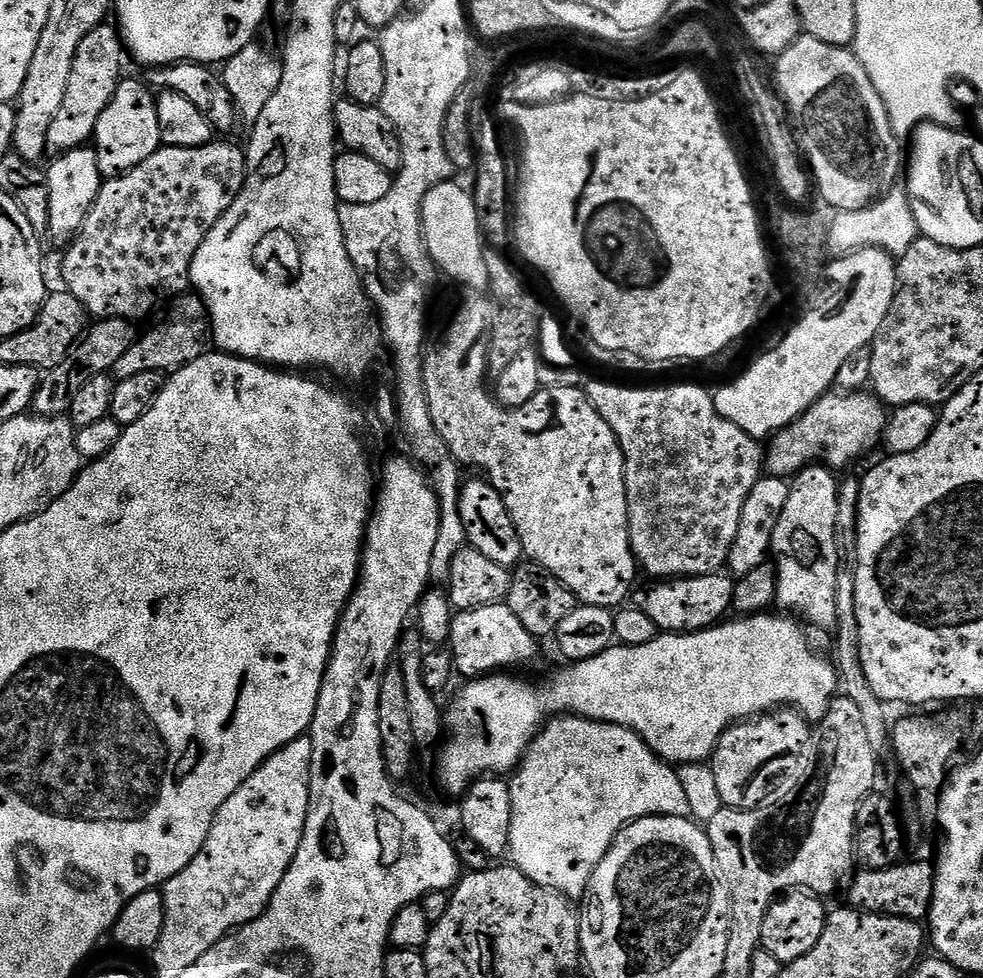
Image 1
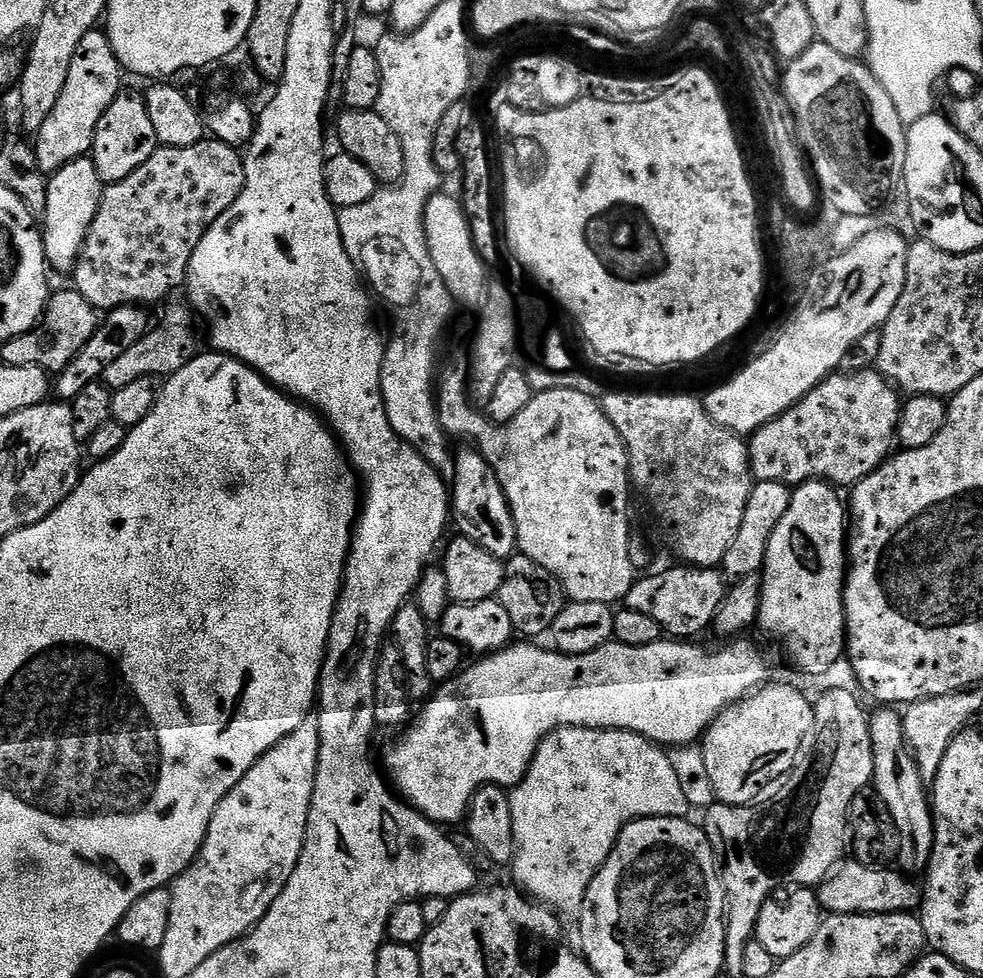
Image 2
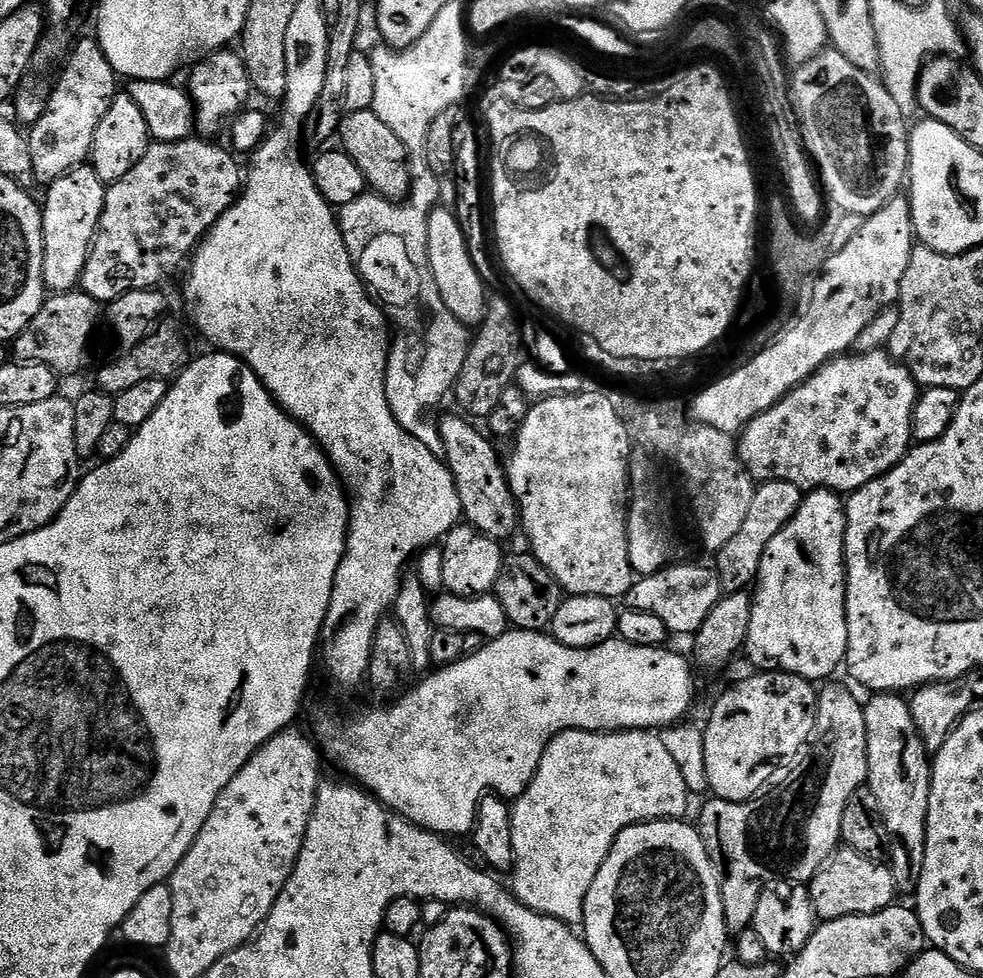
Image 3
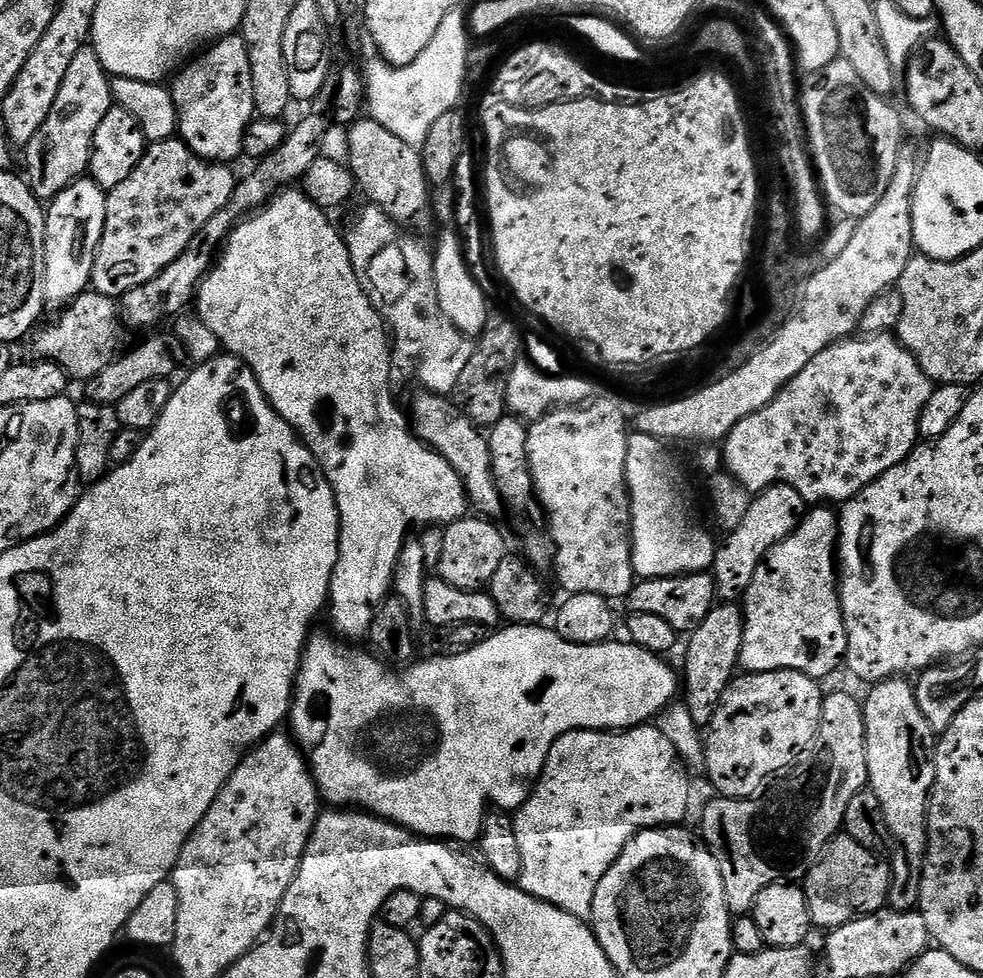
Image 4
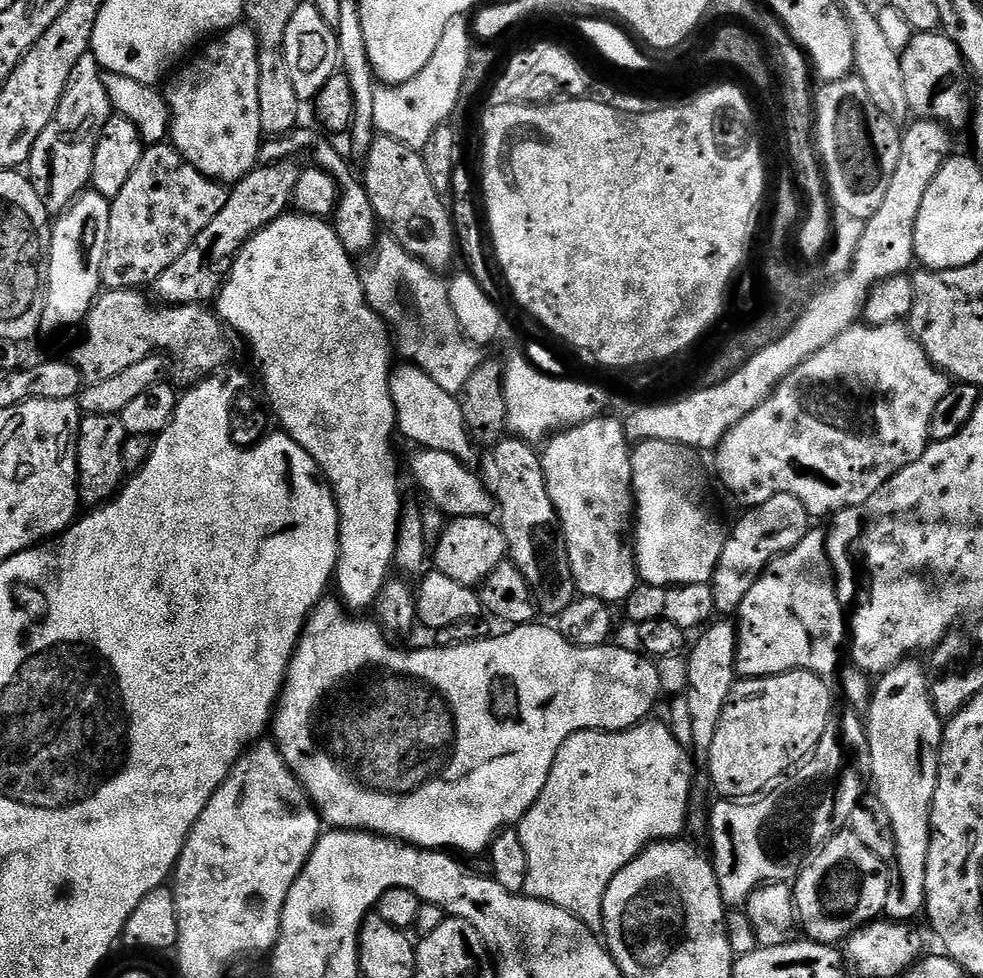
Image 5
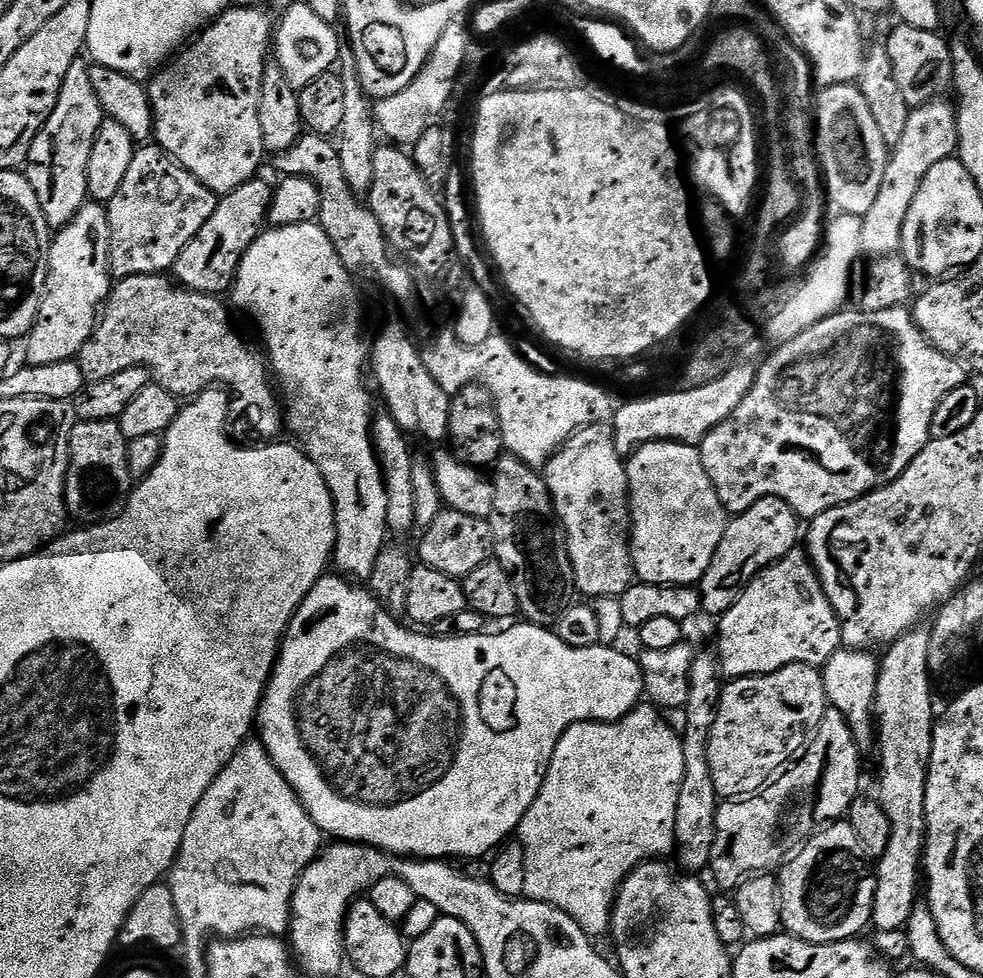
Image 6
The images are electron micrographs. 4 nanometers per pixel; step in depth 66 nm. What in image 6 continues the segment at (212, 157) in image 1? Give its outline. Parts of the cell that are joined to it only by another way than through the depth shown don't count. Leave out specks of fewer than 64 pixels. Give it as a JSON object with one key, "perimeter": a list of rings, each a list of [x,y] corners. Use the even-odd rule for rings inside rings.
{"perimeter":[[[159,146],[137,147],[134,158],[130,162],[130,170],[126,170],[126,179],[118,194],[108,203],[108,267],[116,278],[137,276],[138,274],[164,274],[176,263],[178,254],[202,230],[202,226],[210,219],[216,209],[217,193],[210,191],[190,170],[186,170],[169,152]]]}

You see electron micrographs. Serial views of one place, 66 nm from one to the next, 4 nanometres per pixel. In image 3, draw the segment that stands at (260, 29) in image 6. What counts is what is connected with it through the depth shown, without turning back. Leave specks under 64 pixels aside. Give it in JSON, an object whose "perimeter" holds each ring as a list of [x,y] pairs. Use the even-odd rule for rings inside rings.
{"perimeter":[[[217,50],[205,56],[188,74],[186,91],[192,99],[195,131],[204,138],[215,137],[215,132],[223,128],[225,131],[229,121],[240,115],[250,97],[244,58],[236,50]]]}

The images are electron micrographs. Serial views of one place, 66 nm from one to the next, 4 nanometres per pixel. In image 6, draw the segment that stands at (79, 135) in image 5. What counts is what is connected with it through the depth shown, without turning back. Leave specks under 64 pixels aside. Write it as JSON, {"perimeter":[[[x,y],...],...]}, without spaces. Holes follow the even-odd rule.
{"perimeter":[[[84,58],[75,60],[62,82],[54,114],[46,118],[30,146],[26,165],[30,186],[38,194],[38,206],[42,206],[42,214],[53,230],[65,228],[74,214],[89,203],[90,150],[105,119],[102,102],[98,102],[98,94],[94,94],[94,84],[90,82],[89,61]]]}

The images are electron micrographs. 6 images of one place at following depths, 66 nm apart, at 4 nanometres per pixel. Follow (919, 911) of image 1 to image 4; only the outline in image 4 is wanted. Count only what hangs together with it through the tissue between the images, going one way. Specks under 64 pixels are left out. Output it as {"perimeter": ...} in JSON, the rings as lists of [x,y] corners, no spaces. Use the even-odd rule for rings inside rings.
{"perimeter":[[[846,834],[833,839],[824,855],[808,869],[808,875],[803,877],[802,880],[806,902],[810,910],[810,918],[817,929],[824,928],[823,930],[831,930],[842,927],[842,925],[849,923],[851,920],[872,915],[887,905],[888,893],[892,891],[892,877],[894,872],[890,864],[888,868],[887,862],[880,859],[884,858],[881,858],[875,852],[858,846],[858,842],[854,842]]]}

